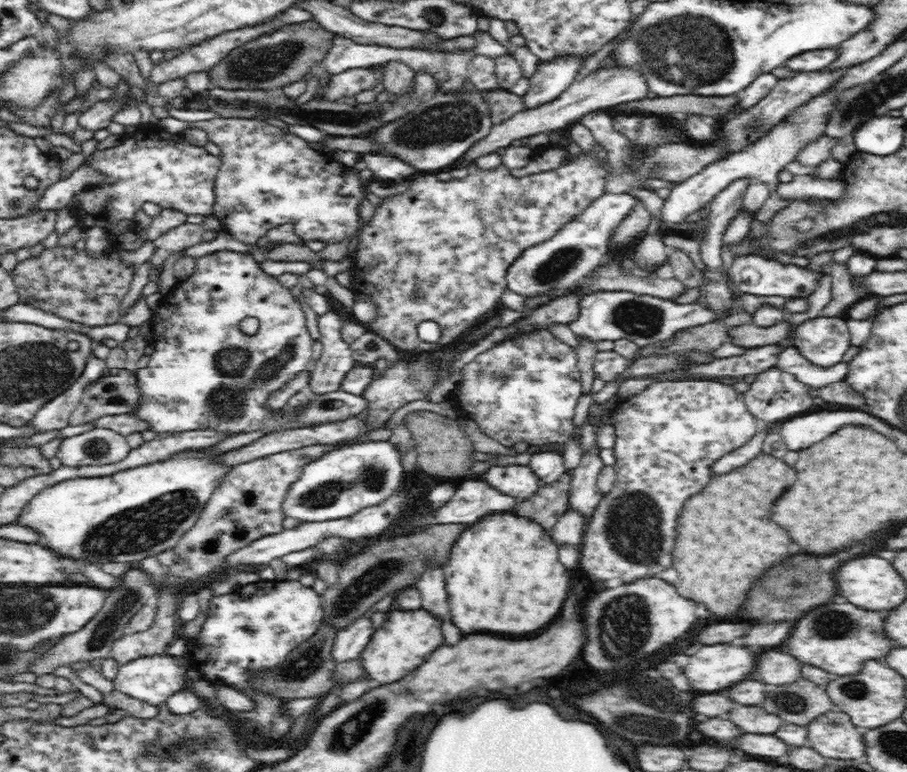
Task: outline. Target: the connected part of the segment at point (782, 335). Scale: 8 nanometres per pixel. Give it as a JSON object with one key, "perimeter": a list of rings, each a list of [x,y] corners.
{"perimeter":[[[786,321],[774,324],[770,328],[764,328],[753,324],[742,324],[729,329],[727,334],[730,344],[742,346],[746,349],[774,345],[788,338],[790,324]]]}

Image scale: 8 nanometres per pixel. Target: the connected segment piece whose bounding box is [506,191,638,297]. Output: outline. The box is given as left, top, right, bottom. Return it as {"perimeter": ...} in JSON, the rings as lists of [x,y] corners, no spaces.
{"perimeter":[[[604,191],[602,197],[594,200],[582,214],[562,226],[550,240],[522,252],[521,257],[513,262],[506,274],[508,290],[530,297],[544,294],[560,296],[572,288],[577,288],[586,276],[592,274],[594,268],[608,262],[612,252],[612,231],[630,214],[637,200],[638,198],[630,194],[607,194]]]}

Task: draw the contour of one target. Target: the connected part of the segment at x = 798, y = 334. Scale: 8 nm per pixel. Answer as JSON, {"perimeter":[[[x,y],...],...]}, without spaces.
{"perimeter":[[[818,317],[795,329],[795,347],[816,366],[834,366],[851,345],[846,318]]]}

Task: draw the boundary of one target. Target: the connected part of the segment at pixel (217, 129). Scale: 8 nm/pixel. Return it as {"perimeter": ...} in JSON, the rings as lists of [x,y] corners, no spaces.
{"perimeter":[[[168,117],[159,120],[157,127],[168,133],[179,133],[190,127],[201,128],[207,134],[207,140],[220,148],[221,162],[212,191],[212,196],[216,197],[212,215],[221,222],[221,231],[230,233],[242,243],[253,246],[270,228],[280,224],[292,224],[294,232],[304,241],[320,240],[325,243],[340,242],[345,237],[351,239],[362,228],[358,213],[360,201],[341,190],[347,167],[331,155],[312,149],[307,140],[288,130],[257,119],[221,117],[196,122]]]}

